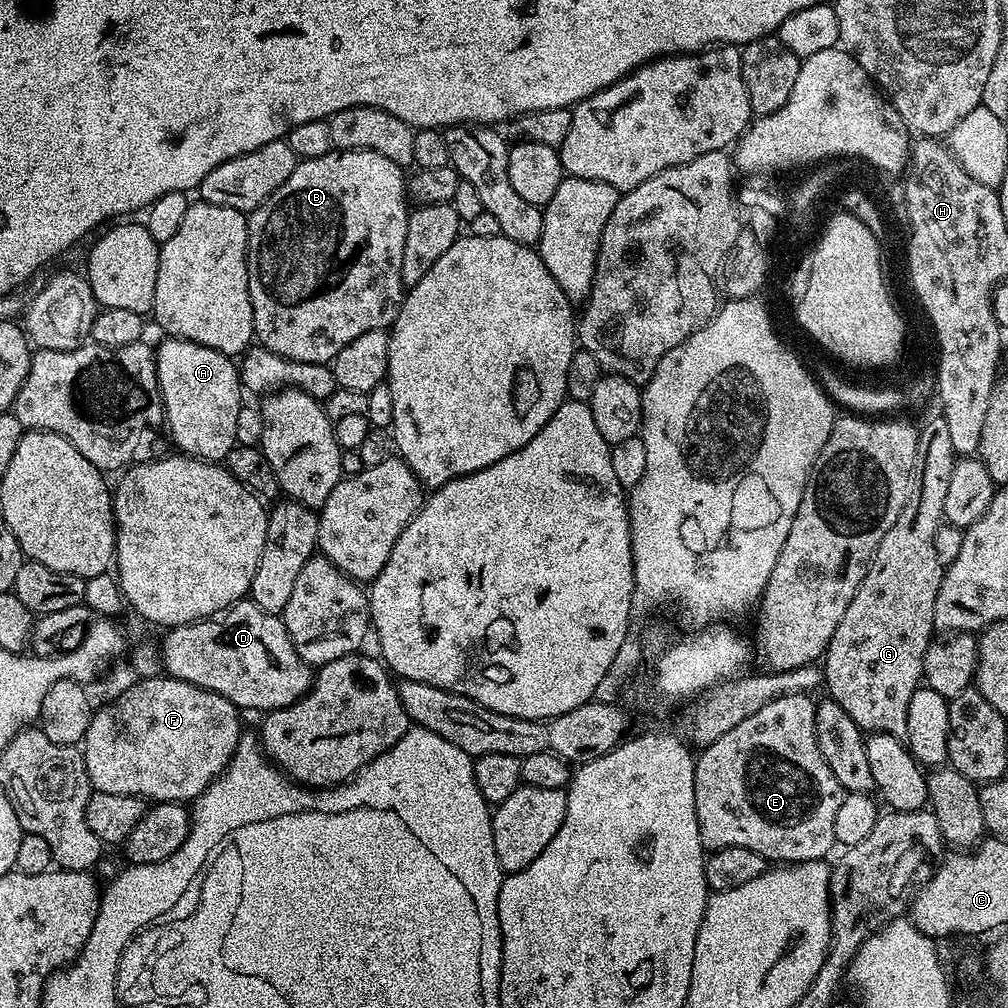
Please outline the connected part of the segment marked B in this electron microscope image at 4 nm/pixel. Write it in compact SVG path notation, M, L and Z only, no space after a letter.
M333 150L322 158L300 160L294 174L290 174L290 178L286 178L286 182L282 182L282 186L274 190L272 197L248 216L248 289L252 303L252 331L255 339L274 354L284 356L290 361L331 365L336 355L346 346L350 346L354 338L375 328L387 329L391 326L400 312L400 305L404 303L406 295L402 282L402 246L406 246L409 211L405 169L390 162L390 158L382 158L382 154L374 154L370 150L361 152Z

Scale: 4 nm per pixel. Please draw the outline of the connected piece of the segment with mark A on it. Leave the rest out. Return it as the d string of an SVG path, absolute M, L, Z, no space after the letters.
M164 338L160 348L155 349L156 369L158 370L158 386L160 397L164 403L164 424L177 444L179 451L186 456L195 456L205 462L223 461L230 450L237 447L236 427L240 424L240 370L233 357L222 354L218 350L210 350L201 344L189 340Z

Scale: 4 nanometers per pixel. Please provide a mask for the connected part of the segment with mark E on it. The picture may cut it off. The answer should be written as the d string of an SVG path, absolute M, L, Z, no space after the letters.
M805 693L774 697L696 756L694 802L705 849L746 847L764 856L768 862L790 865L824 860L827 852L834 848L834 818L838 818L846 793L818 750L817 701L812 698Z

